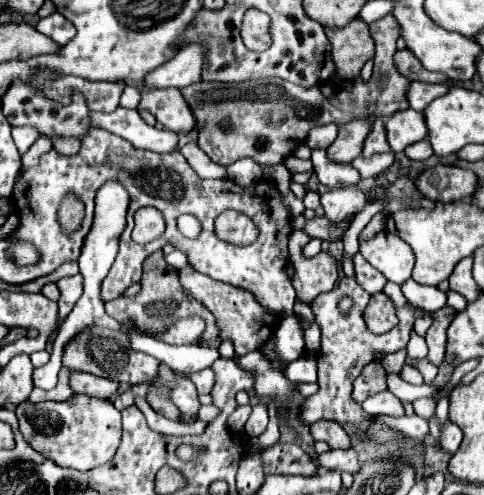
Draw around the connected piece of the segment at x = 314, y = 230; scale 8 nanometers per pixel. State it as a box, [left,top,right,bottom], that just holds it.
[302,218,346,240]

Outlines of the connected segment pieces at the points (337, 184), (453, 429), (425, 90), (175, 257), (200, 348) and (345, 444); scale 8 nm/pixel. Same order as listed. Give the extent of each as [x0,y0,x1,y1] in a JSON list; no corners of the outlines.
[[312,150,360,188],[440,422,462,454],[406,82,450,112],[166,250,190,270],[130,332,220,372],[310,420,350,448]]

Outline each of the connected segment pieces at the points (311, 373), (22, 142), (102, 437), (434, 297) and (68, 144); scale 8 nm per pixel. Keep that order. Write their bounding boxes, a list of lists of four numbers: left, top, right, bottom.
[[284,354,316,382],[12,126,38,154],[16,394,120,472],[402,278,446,312],[52,140,78,154]]

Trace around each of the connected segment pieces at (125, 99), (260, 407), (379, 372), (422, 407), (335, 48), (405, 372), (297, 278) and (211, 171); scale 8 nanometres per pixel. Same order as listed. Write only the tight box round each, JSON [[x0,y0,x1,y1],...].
[[119,86,141,109],[244,402,268,438],[352,362,387,403],[412,396,436,418],[326,20,374,80],[400,364,424,385],[288,230,338,304],[180,142,227,179]]

